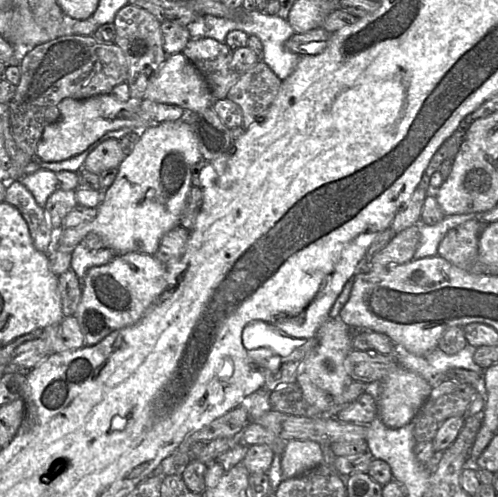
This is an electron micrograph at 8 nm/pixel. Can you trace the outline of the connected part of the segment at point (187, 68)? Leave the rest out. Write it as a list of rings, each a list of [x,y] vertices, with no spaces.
[[[175,53],[166,57],[157,74],[150,79],[144,93],[144,99],[174,104],[183,108],[186,113],[202,111],[212,107],[215,102],[202,74],[182,53]]]

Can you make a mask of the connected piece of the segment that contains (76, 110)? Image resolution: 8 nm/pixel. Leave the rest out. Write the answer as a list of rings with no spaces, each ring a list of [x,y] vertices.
[[[109,94],[81,100],[63,99],[59,103],[59,119],[44,128],[37,144],[36,155],[45,162],[66,160],[84,152],[109,131],[128,127],[133,132],[142,132],[159,124],[159,122],[149,121],[148,116],[142,113],[139,105],[140,101],[130,99],[127,102],[120,102]]]

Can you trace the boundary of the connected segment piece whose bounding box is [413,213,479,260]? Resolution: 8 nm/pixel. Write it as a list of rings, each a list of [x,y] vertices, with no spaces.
[[[476,213],[444,216],[440,222],[432,226],[419,222],[420,241],[413,258],[417,260],[437,256],[438,246],[449,230],[478,216]]]

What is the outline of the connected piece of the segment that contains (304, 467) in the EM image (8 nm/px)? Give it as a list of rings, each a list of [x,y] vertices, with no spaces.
[[[289,440],[281,458],[283,480],[297,477],[323,463],[321,445],[311,440]]]

